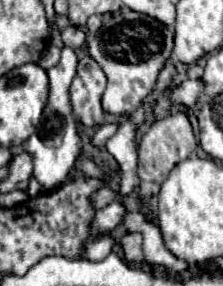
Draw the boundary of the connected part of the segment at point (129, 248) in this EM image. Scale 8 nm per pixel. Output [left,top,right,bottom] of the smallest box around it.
[121,234,151,266]

